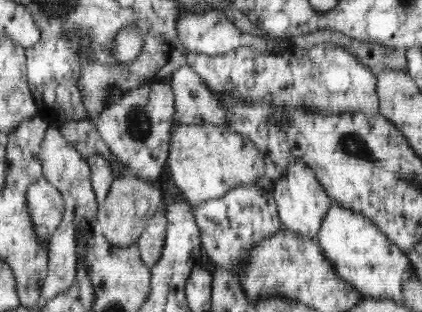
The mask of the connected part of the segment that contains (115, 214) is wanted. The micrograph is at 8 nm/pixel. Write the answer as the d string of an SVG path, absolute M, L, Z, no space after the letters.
M132 175L119 176L112 182L103 206L98 208L94 229L114 246L134 245L145 231L147 220L164 209L165 205L166 201L161 191L150 181L144 181Z

